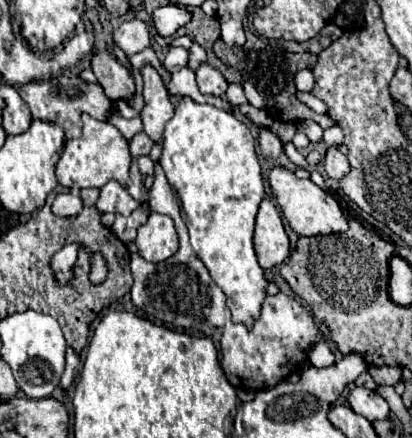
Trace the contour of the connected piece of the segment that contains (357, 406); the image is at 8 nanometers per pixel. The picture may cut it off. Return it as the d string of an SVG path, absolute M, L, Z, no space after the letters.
M354 387L348 395L348 403L354 413L366 417L368 421L388 419L390 413L388 403L376 391L370 391L366 387Z

